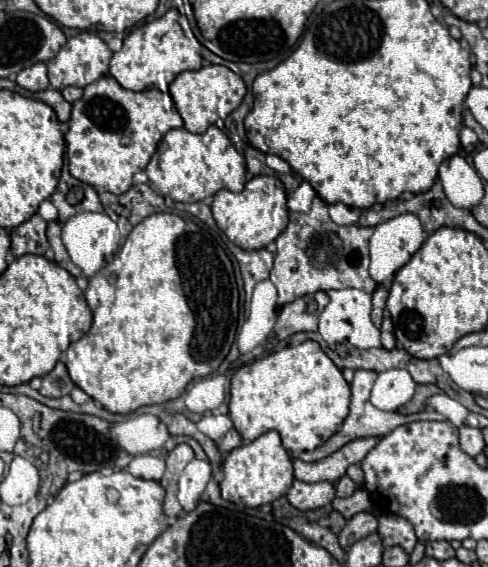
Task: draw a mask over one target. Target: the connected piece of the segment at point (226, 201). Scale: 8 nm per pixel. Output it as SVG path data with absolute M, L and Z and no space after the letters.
M256 175L252 177L244 191L232 193L228 189L220 189L214 195L212 215L216 225L226 233L226 237L242 247L242 249L262 249L270 241L274 241L288 225L288 207L286 207L286 191L278 177Z

